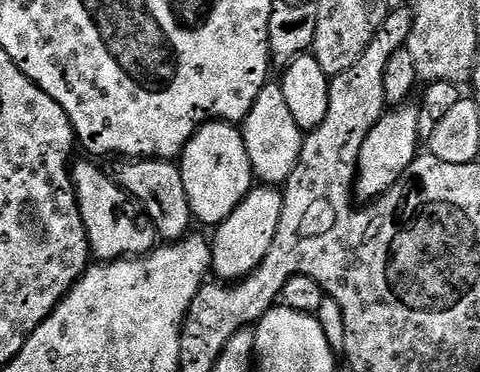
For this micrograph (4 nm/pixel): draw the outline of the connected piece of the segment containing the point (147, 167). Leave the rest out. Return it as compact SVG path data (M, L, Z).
M123 157L116 162L115 180L132 195L145 209L151 223L157 228L157 236L162 242L177 243L190 232L189 224L195 218L187 203L187 190L183 187L180 164L160 161L154 157Z

